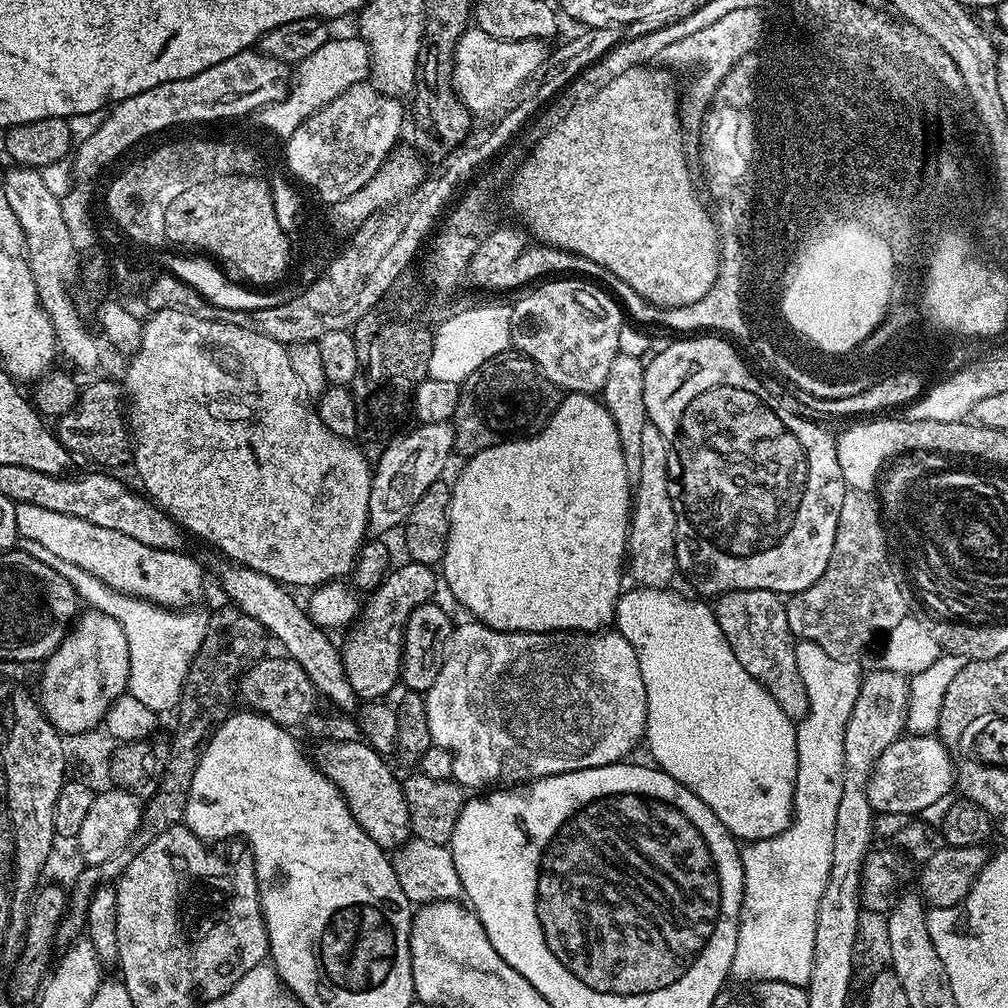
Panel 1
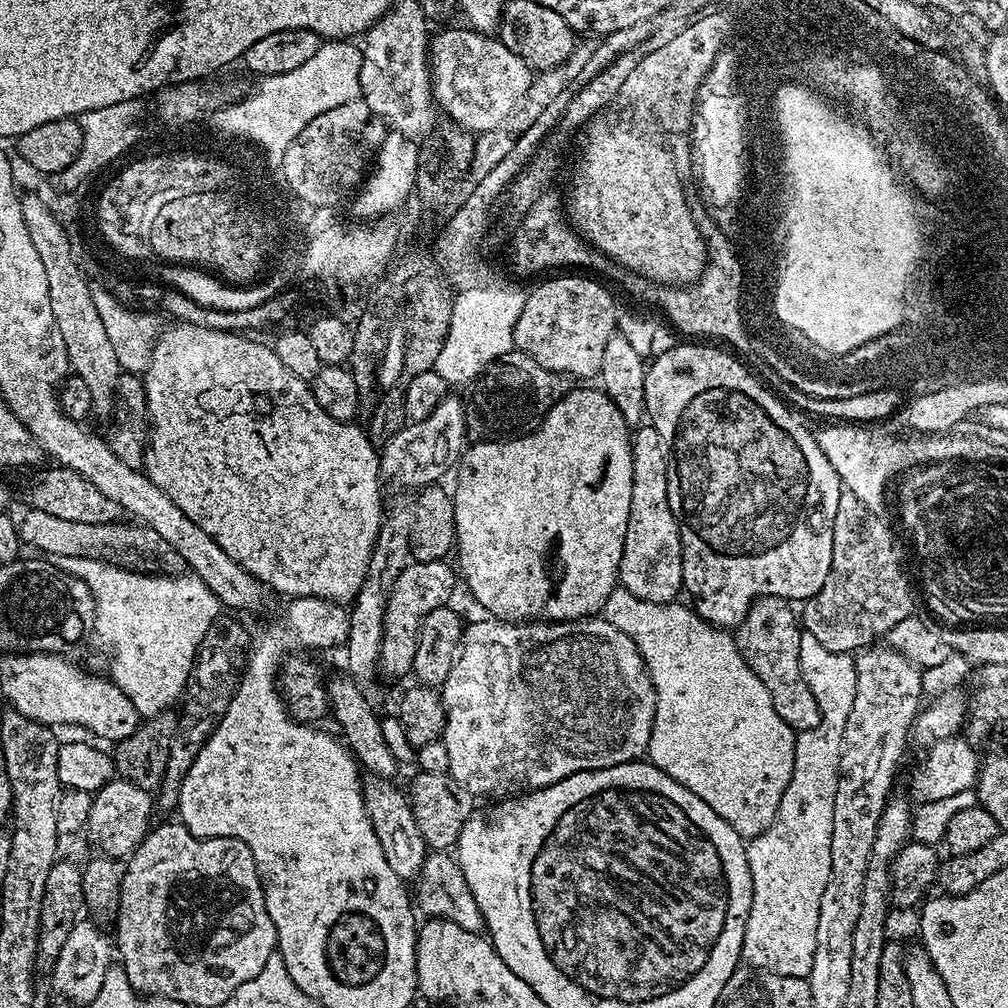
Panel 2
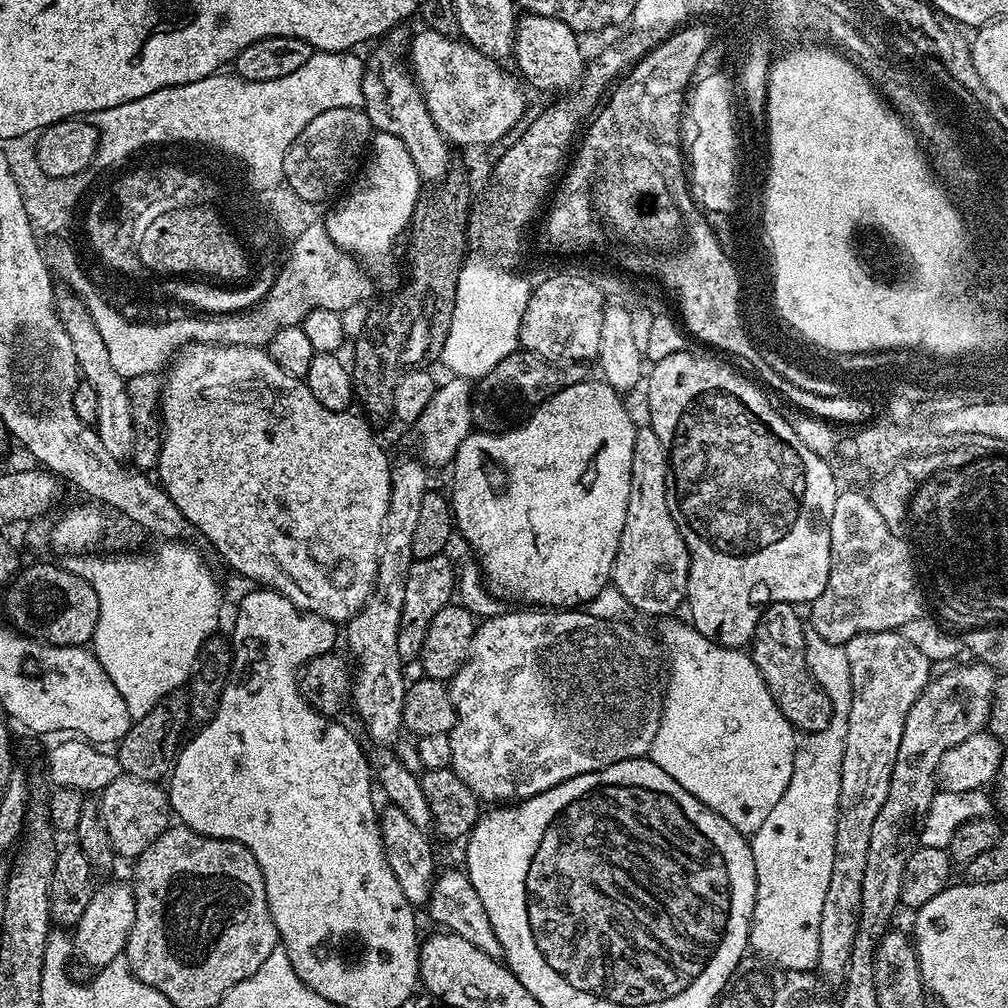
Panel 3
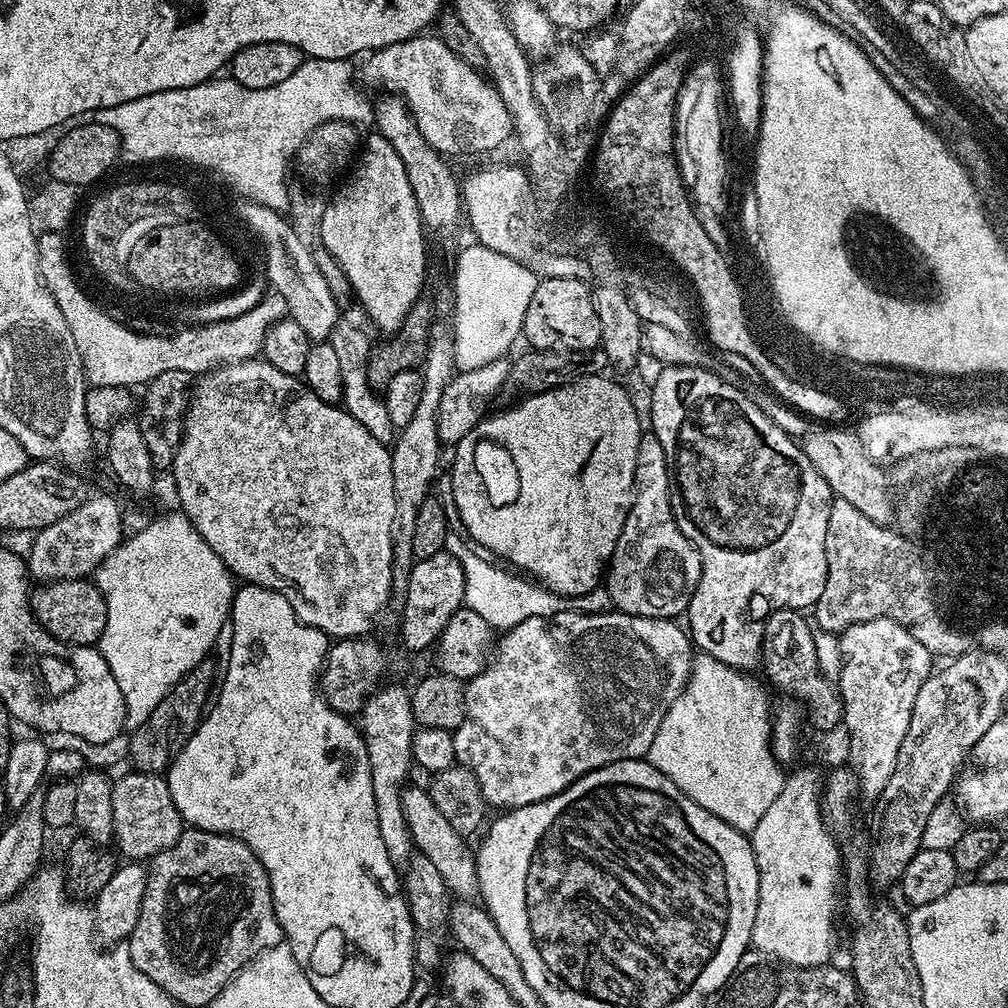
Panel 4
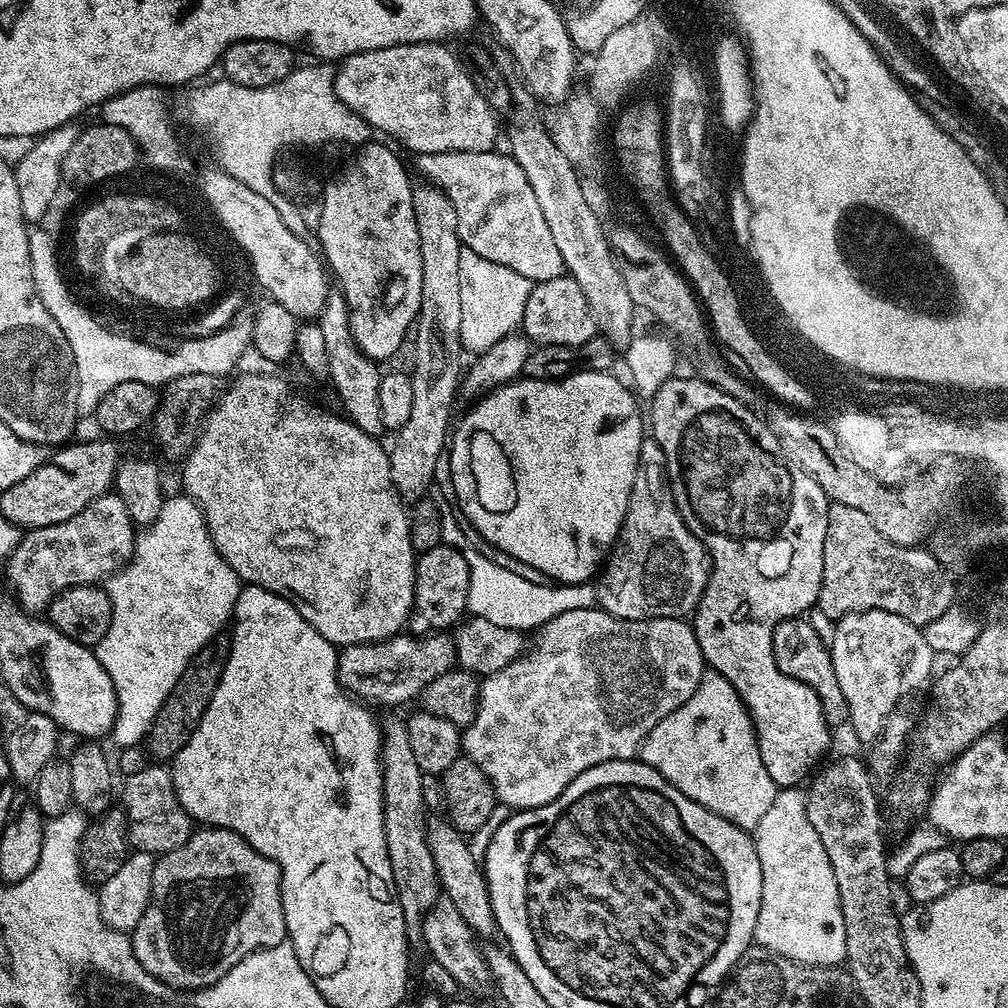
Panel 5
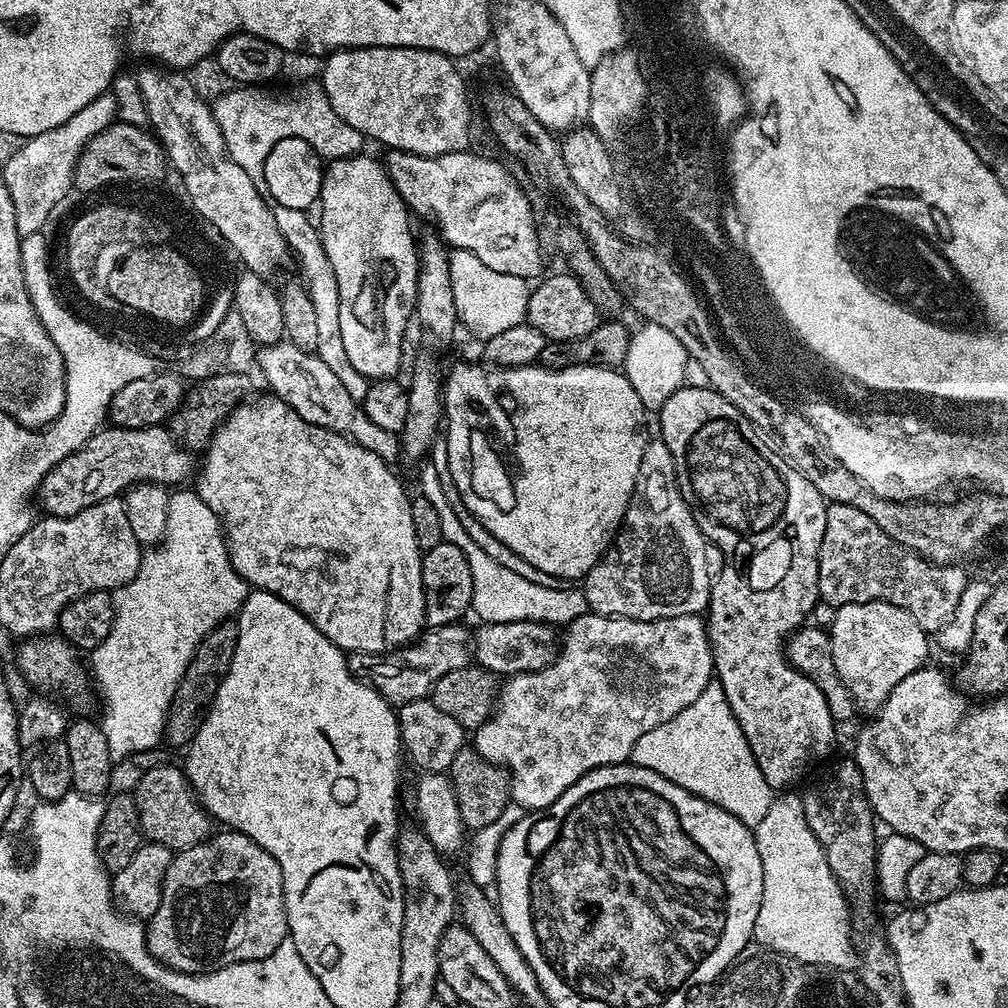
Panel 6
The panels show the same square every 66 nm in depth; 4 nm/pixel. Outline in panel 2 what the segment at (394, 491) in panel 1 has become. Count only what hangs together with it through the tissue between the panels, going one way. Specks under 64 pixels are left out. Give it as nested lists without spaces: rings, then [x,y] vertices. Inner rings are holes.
[[[449,394],[442,402],[438,402],[438,406],[426,418],[405,423],[394,434],[394,438],[383,445],[380,452],[380,475],[387,483],[389,480],[400,488],[419,490],[443,481],[443,476],[459,465],[465,451],[464,402],[459,395]]]

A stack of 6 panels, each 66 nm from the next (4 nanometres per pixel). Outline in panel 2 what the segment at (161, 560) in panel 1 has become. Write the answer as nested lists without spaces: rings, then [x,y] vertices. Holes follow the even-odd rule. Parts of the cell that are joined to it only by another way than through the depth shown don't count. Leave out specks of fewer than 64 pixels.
[[[29,507],[27,511],[28,513],[26,513],[25,516],[22,518],[19,517],[18,520],[20,543],[21,545],[27,547],[29,544],[30,547],[37,548],[37,550],[40,551],[37,553],[47,554],[49,557],[57,556],[58,554],[66,554],[67,556],[89,556],[90,558],[94,558],[95,560],[107,560],[109,562],[132,562],[128,560],[156,560],[160,556],[161,538],[159,534],[151,530],[145,531],[143,527],[135,526],[136,528],[131,528],[130,525],[124,524],[125,522],[117,522],[115,524],[87,524],[86,522],[66,522],[66,518],[54,518],[54,514],[46,514],[46,510],[38,510],[37,508]]]

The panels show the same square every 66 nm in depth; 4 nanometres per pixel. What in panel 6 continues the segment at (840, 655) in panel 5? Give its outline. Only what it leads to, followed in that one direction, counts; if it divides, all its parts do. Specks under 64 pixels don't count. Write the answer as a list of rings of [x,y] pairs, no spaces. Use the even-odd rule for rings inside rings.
[[[885,600],[874,602],[854,602],[844,604],[836,609],[836,617],[830,629],[832,637],[832,653],[834,654],[834,670],[838,670],[838,678],[850,690],[857,709],[861,713],[875,714],[886,702],[890,690],[902,682],[908,674],[914,674],[914,670],[925,667],[928,656],[928,644],[930,648],[930,636],[914,622],[914,618],[904,608],[894,606]]]

